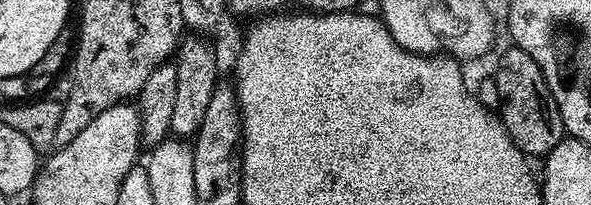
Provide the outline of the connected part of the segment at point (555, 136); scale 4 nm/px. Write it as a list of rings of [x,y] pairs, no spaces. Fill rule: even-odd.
[[[508,45],[503,49],[504,56],[494,72],[500,98],[500,121],[514,145],[518,145],[518,149],[524,152],[525,156],[543,157],[564,137],[560,110],[546,85],[546,77],[542,77],[542,69],[538,69],[538,61],[534,61],[534,57],[530,57],[530,53],[526,53],[526,49],[521,47]]]

